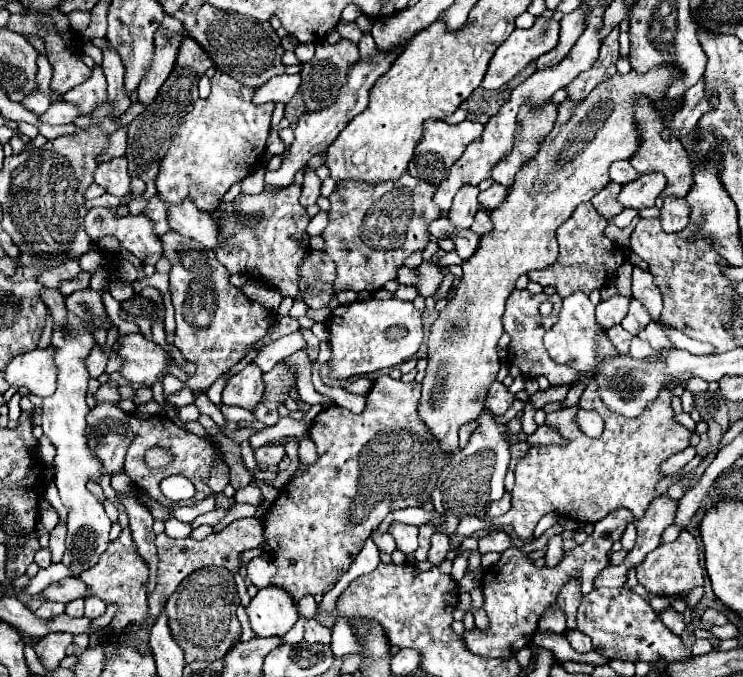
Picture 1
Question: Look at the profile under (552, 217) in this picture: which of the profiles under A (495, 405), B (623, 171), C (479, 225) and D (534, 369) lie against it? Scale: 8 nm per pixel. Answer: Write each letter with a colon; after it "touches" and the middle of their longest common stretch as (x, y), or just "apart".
A: touches (487, 392)
B: touches (611, 164)
C: touches (491, 225)
D: touches (504, 310)

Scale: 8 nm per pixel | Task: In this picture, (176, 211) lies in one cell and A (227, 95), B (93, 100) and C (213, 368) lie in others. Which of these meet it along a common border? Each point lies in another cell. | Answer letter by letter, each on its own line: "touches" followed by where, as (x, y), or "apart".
A: touches (194, 204)
B: apart
C: touches (191, 238)

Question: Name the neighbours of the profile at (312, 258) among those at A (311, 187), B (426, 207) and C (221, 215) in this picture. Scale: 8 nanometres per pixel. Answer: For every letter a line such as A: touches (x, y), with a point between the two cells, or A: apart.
A: apart
B: touches (335, 269)
C: touches (299, 275)

